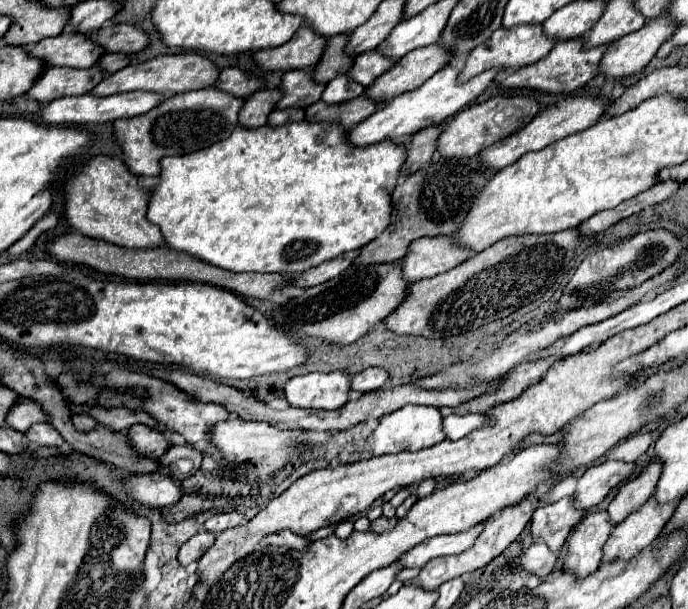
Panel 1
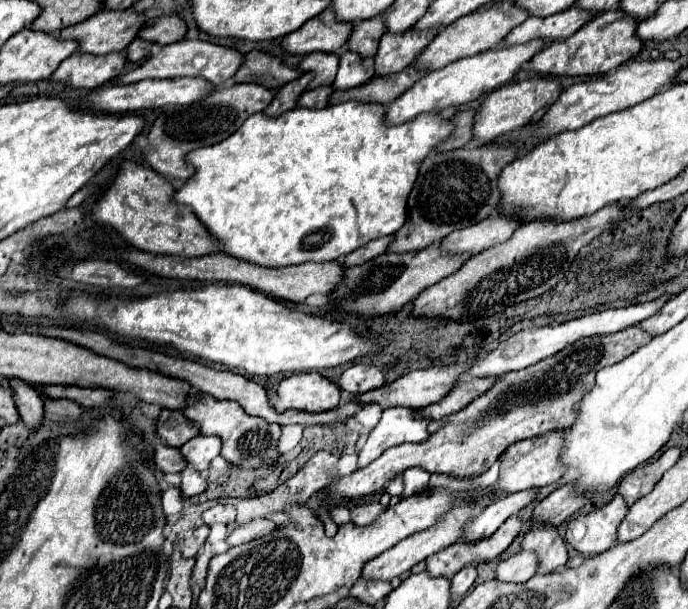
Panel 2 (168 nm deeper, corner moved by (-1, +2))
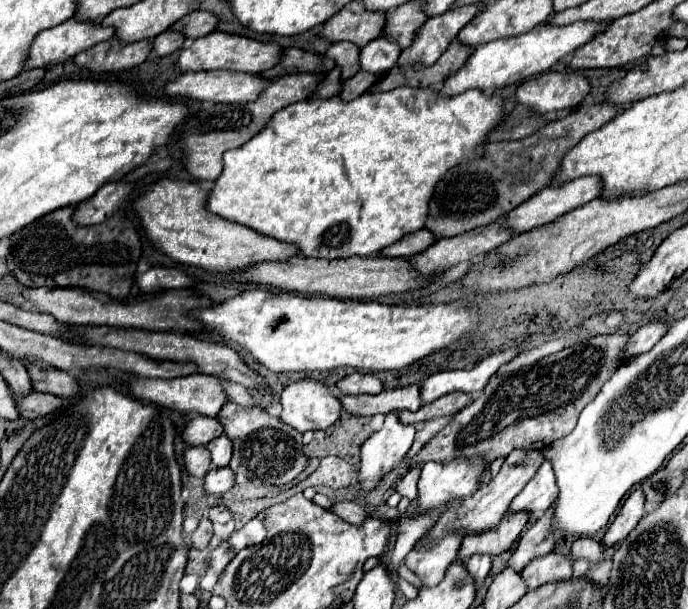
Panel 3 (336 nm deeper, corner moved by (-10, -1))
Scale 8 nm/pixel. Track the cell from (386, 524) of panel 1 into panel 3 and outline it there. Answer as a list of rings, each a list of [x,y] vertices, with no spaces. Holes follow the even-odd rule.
[[[347,500],[335,504],[331,510],[333,510],[337,516],[341,516],[343,520],[347,520],[349,524],[355,524],[355,526],[363,526],[363,522],[365,522],[367,516],[369,516],[361,504],[357,504],[357,502],[347,502]]]

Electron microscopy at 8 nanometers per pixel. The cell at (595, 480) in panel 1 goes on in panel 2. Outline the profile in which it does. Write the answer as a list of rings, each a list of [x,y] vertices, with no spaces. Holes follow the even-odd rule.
[[[570,483],[558,487],[556,491],[552,491],[546,499],[542,499],[534,507],[532,521],[534,523],[544,523],[544,525],[558,527],[574,511],[578,511],[580,507],[584,507],[590,501],[590,499],[576,499],[576,497],[578,495],[574,495],[574,491],[570,491]]]

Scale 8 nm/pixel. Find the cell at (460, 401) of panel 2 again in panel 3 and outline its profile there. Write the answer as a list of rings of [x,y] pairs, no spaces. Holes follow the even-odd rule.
[[[451,392],[451,394],[445,394],[443,398],[437,398],[431,404],[421,406],[417,412],[407,412],[407,410],[399,412],[399,420],[403,424],[417,424],[417,422],[425,422],[431,418],[439,418],[439,416],[449,416],[449,414],[463,410],[469,402],[471,402],[469,394]]]

